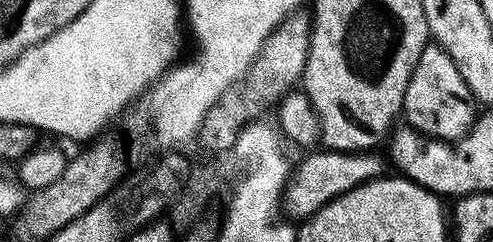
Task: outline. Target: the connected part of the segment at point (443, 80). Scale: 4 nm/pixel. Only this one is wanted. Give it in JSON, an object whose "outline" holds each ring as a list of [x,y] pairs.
{"outline":[[[426,44],[423,54],[419,54],[419,62],[415,62],[411,82],[407,82],[404,123],[434,140],[459,140],[468,136],[473,126],[473,108],[475,109],[475,101],[471,90],[467,90],[467,82],[463,82],[459,66],[451,62],[451,54],[444,52],[438,44]]]}

